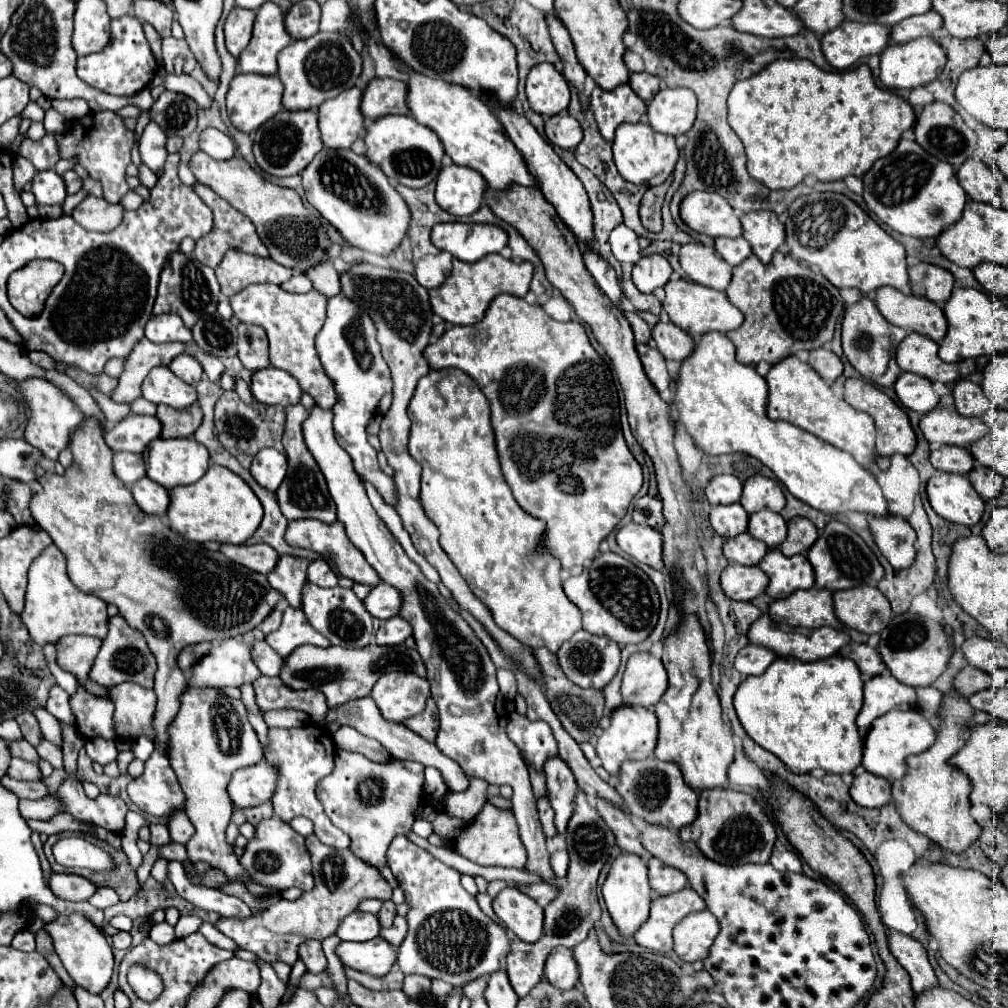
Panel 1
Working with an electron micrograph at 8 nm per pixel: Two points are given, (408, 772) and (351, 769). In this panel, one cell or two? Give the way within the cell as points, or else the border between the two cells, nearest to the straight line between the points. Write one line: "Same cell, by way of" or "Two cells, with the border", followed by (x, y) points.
Same cell, by way of (379, 768)

